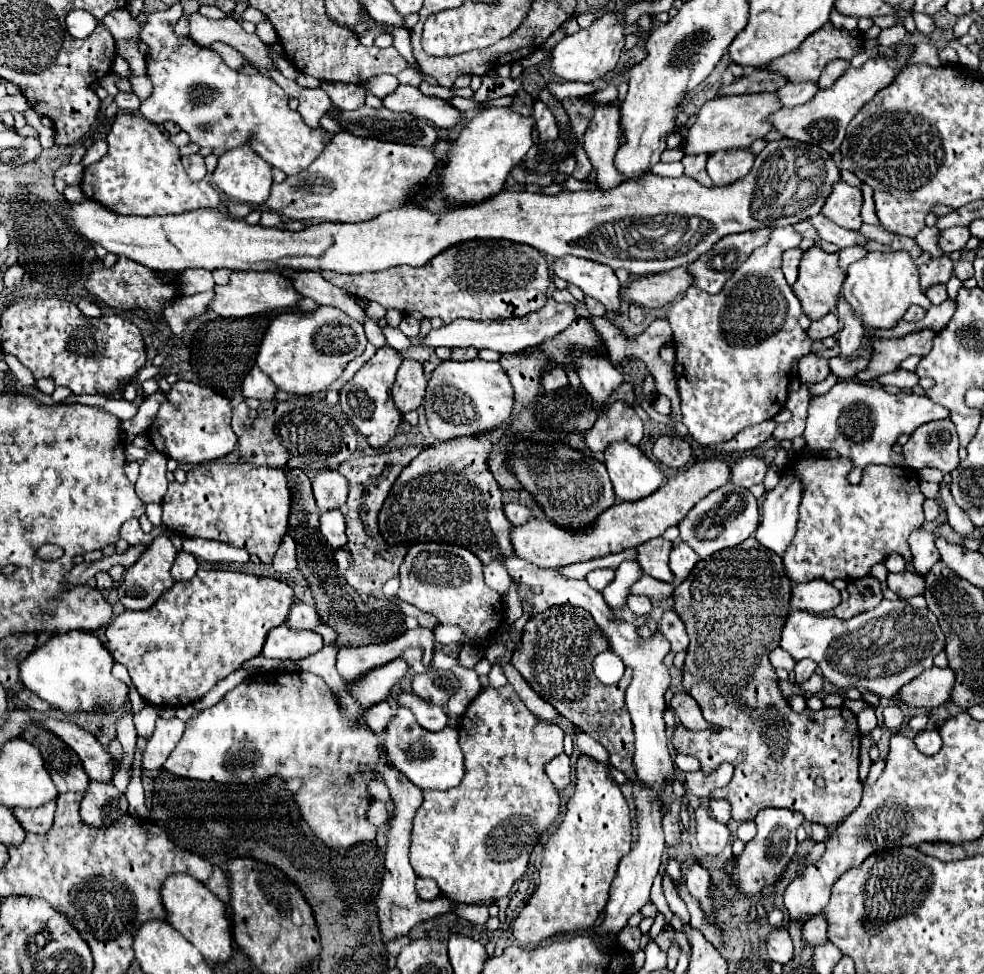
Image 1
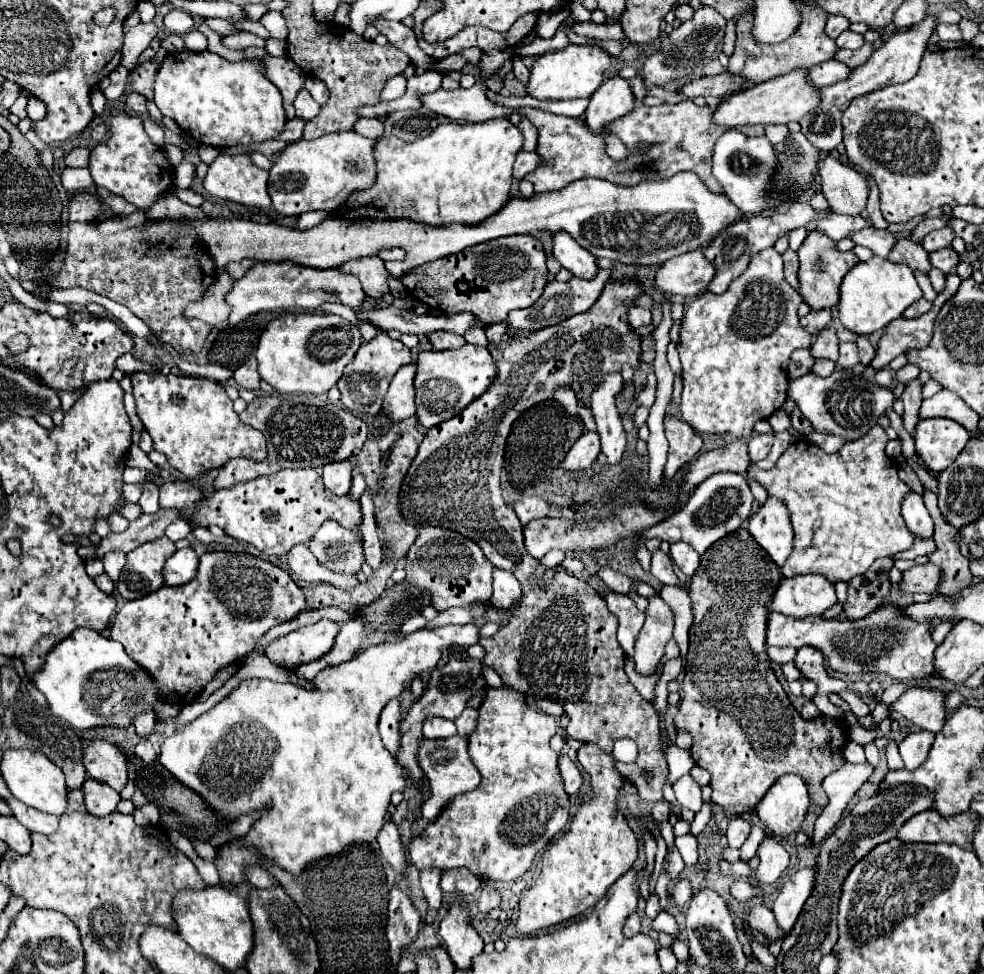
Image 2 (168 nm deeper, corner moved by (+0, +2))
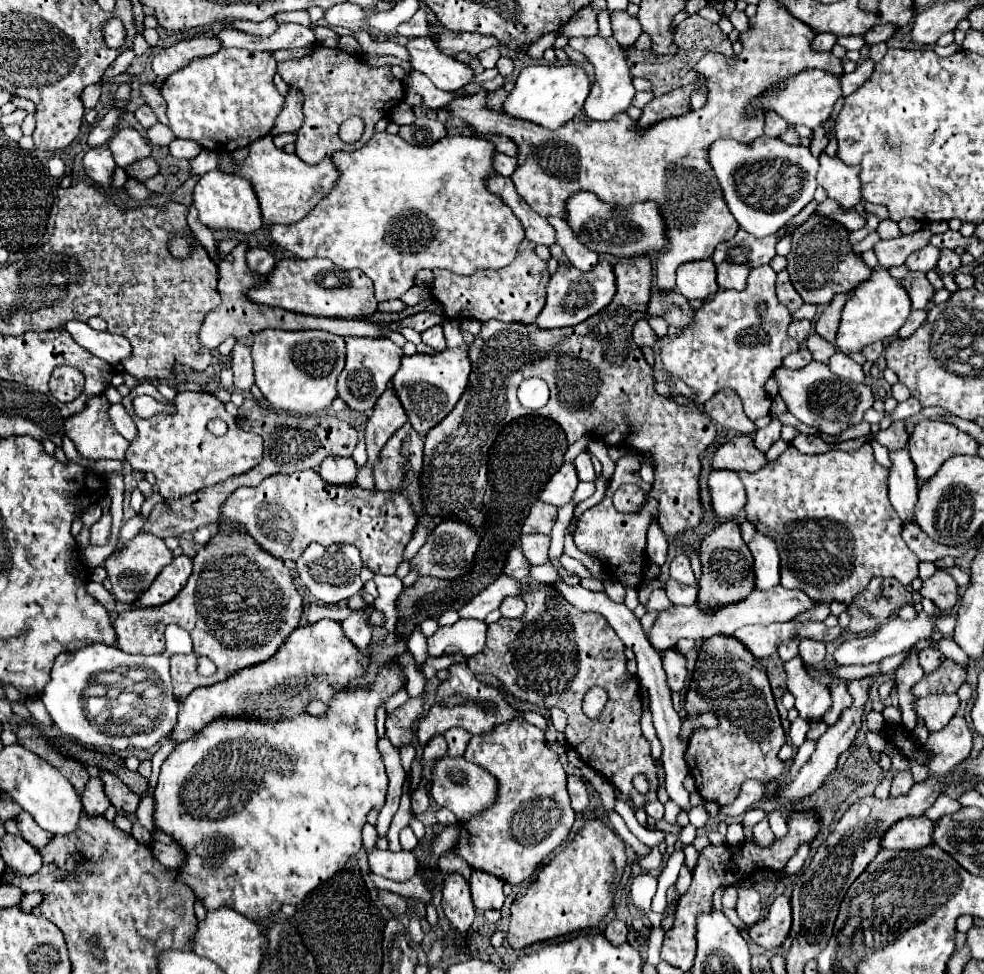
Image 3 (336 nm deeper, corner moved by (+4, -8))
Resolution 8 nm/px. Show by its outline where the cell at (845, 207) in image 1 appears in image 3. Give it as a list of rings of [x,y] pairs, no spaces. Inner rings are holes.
[[[824,153],[818,159],[818,185],[824,187],[828,197],[838,201],[840,207],[854,209],[862,201],[858,167],[848,167],[838,157],[828,157]]]

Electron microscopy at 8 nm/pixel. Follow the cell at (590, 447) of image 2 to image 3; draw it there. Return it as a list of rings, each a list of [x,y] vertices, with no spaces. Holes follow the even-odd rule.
[[[574,461],[564,463],[554,473],[554,477],[548,481],[544,491],[540,493],[540,501],[562,507],[572,499],[576,485],[578,485],[578,473],[576,473],[576,467],[574,467]]]

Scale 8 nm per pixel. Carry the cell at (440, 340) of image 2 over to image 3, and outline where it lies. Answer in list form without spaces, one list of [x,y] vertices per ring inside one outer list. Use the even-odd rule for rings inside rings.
[[[440,325],[428,329],[426,333],[422,333],[422,341],[426,345],[430,345],[432,349],[436,349],[436,351],[444,351],[446,349],[446,337],[444,337],[444,331],[442,331]]]

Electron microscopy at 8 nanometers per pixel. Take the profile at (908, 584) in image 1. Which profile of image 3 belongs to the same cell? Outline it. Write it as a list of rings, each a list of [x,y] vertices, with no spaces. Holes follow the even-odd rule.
[[[936,571],[930,579],[922,581],[920,595],[930,599],[940,611],[950,611],[956,605],[958,585],[946,571]]]

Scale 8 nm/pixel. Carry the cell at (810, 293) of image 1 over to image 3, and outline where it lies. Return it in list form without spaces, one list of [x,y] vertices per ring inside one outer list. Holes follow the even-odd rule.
[[[810,215],[792,235],[792,251],[788,253],[788,273],[794,289],[800,293],[804,303],[812,305],[828,305],[834,295],[852,291],[858,283],[870,277],[870,269],[862,263],[858,255],[852,253],[852,245],[848,243],[848,231],[818,215]]]

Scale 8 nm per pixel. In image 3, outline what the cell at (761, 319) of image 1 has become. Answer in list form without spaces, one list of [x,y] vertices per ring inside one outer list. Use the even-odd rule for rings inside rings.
[[[770,265],[752,269],[746,289],[718,291],[694,313],[690,327],[662,347],[660,357],[666,371],[678,375],[694,389],[694,405],[702,405],[720,389],[730,387],[740,395],[750,421],[770,413],[772,399],[764,383],[788,353],[800,349],[800,343],[786,335],[786,327],[794,317],[786,311],[786,305],[778,303],[774,285],[776,271]]]

